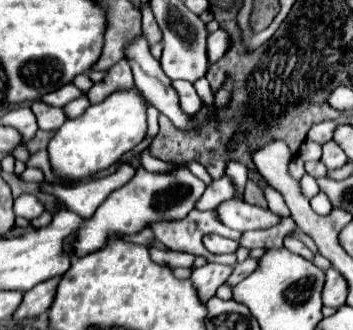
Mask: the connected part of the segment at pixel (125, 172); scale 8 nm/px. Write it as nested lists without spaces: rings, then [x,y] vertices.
[[[122,164],[114,174],[100,178],[100,180],[90,180],[90,182],[78,182],[76,186],[54,186],[54,184],[42,184],[40,192],[44,194],[54,194],[58,200],[66,202],[68,210],[76,210],[80,216],[90,218],[92,212],[108,198],[108,194],[126,182],[132,180],[134,176],[134,166],[132,164]]]

